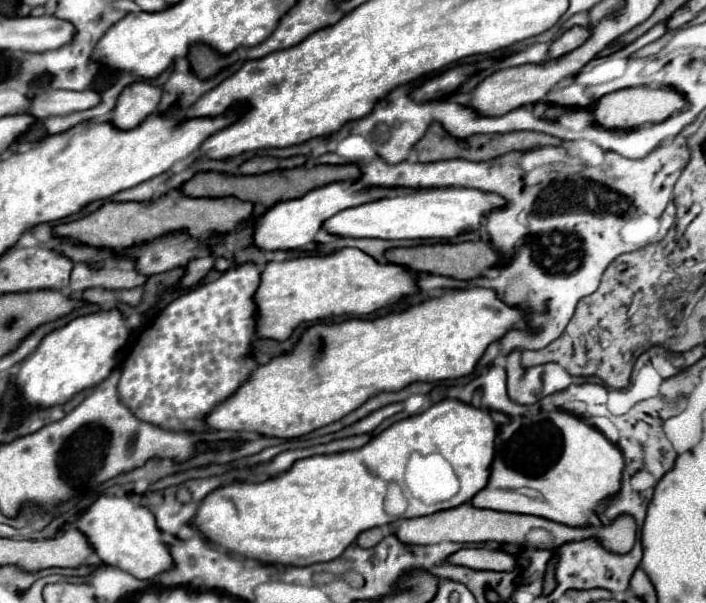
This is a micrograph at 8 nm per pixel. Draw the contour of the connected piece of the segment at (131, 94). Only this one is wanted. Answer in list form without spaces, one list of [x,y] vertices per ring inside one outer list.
[[[132,82],[128,84],[114,108],[112,124],[122,130],[136,128],[146,116],[158,110],[162,90],[150,82]]]

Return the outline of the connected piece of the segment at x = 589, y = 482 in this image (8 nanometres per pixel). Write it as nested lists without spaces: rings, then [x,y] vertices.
[[[540,410],[538,414],[514,416],[510,418],[510,422],[498,426],[496,454],[490,466],[488,484],[470,500],[470,504],[476,508],[488,508],[498,512],[532,514],[566,526],[586,526],[588,516],[594,514],[594,508],[600,506],[602,500],[618,492],[622,468],[624,468],[622,452],[600,430],[588,426],[574,414]]]

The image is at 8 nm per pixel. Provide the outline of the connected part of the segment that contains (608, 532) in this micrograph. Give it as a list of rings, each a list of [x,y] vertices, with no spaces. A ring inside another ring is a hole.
[[[620,514],[612,520],[612,524],[596,528],[594,536],[600,544],[616,554],[624,554],[634,546],[636,540],[636,520],[630,514]]]

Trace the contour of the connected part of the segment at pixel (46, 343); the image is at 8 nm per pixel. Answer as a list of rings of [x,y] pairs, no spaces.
[[[118,308],[92,312],[70,320],[42,338],[38,348],[20,364],[16,382],[30,406],[50,408],[68,402],[84,388],[94,388],[116,366],[116,354],[130,340],[130,328]]]

